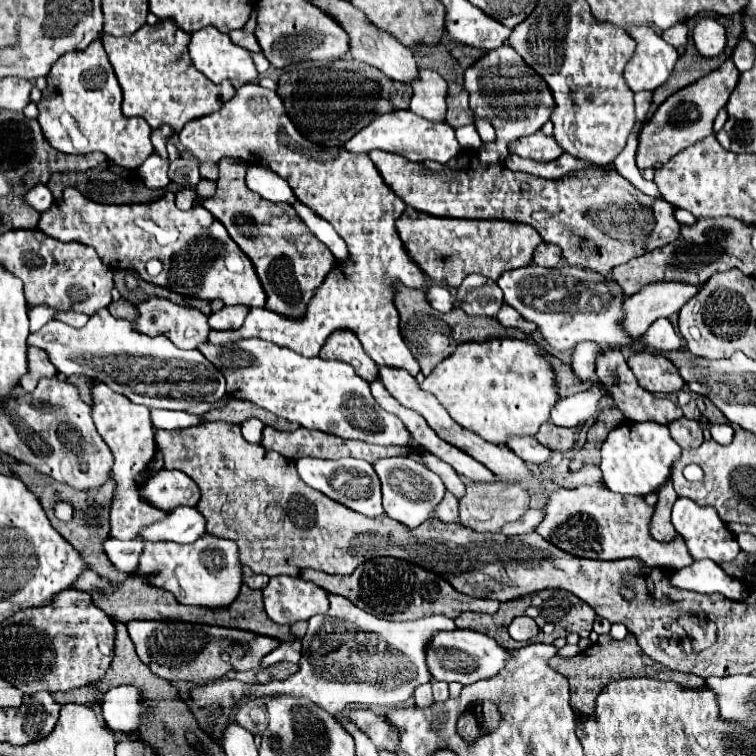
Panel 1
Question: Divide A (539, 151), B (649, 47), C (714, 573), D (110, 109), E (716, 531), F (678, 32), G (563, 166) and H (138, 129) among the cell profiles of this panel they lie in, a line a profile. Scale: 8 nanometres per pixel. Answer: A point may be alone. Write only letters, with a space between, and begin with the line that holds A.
A
B
C
D H
E
F
G

